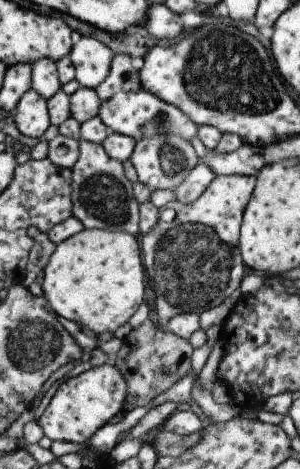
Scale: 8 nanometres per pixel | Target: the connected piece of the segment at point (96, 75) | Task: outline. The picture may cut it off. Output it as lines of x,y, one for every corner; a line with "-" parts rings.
81,36
68,55
74,67
74,79
81,88
95,89
108,74
114,53
91,36

